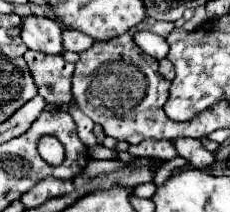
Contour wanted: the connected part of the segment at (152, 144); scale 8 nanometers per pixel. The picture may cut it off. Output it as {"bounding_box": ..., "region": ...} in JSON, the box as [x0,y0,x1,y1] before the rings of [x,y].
{"bounding_box":[129,139,177,161],"region":[[[145,139],[137,145],[131,145],[129,153],[139,159],[147,157],[147,159],[159,159],[159,161],[169,161],[177,155],[173,141],[155,141],[155,139]]]}

